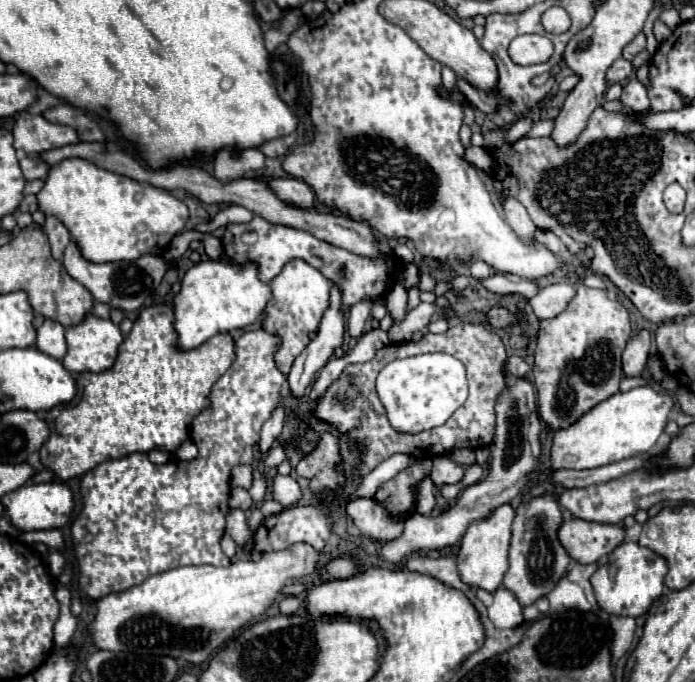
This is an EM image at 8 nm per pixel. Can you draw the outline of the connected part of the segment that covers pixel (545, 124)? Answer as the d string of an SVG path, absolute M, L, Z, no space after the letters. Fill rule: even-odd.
M541 120L537 124L533 124L533 128L527 132L527 138L541 138L541 136L549 136L553 130L553 120Z

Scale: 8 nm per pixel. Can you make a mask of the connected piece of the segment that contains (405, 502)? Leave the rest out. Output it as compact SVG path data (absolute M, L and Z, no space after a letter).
M421 460L411 464L407 470L403 470L397 478L383 484L375 498L385 506L389 514L403 512L403 518L407 518L415 510L415 484L423 480L431 472L431 460Z

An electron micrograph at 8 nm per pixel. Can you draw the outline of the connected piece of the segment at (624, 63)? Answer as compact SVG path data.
M619 58L613 62L613 66L607 70L607 82L625 82L633 74L633 64L625 58Z

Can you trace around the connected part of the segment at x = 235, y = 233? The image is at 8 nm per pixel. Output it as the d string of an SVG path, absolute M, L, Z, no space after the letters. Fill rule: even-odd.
M253 216L253 220L247 222L247 224L227 224L225 236L223 236L223 248L225 248L227 258L231 258L235 262L255 260L259 264L259 278L265 280L265 282L271 282L289 260L293 260L293 258L301 258L305 262L309 260L331 282L335 282L341 288L343 310L349 310L355 302L359 302L365 296L381 296L391 288L391 274L387 274L387 268L385 268L383 260L361 258L361 256L357 256L349 250L335 248L335 246L315 238L313 234L307 234L305 230L283 226L283 224L271 224L271 222L263 220L261 216ZM249 230L257 232L257 236L259 236L257 242L251 244L251 246L241 242L241 234L249 232Z

